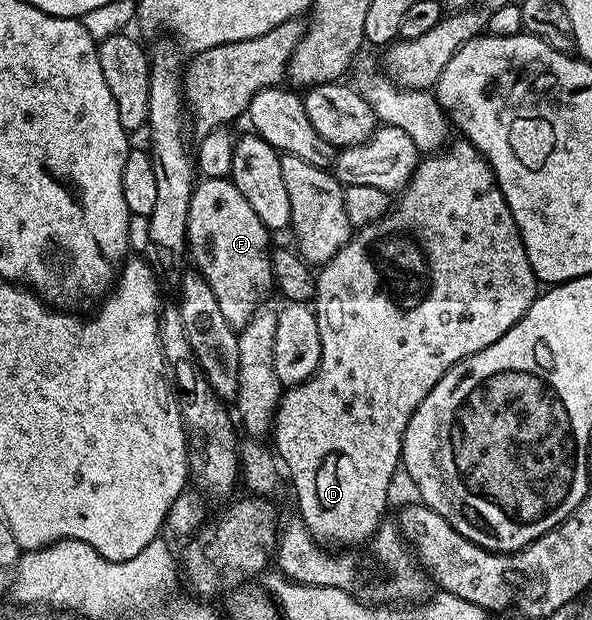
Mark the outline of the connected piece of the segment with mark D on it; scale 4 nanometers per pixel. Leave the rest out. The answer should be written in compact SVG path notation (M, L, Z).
M463 138L457 141L456 145L451 145L452 152L425 155L413 170L412 179L395 197L394 203L388 209L388 215L370 222L352 234L346 244L319 269L315 277L314 311L318 322L318 338L322 338L322 358L318 362L318 370L314 370L309 380L287 389L281 395L280 405L276 407L276 419L272 421L270 429L270 440L279 463L288 467L296 500L300 503L299 519L303 520L317 541L328 546L359 546L376 534L377 528L385 519L384 511L388 508L392 475L396 468L398 472L402 464L404 431L410 418L418 410L422 398L426 398L426 394L430 394L430 390L434 390L437 382L458 362L498 342L498 338L502 338L506 330L513 328L524 317L538 295L538 281L530 266L526 246L522 242L510 206L506 206L506 198L496 185L492 167L471 142Z

